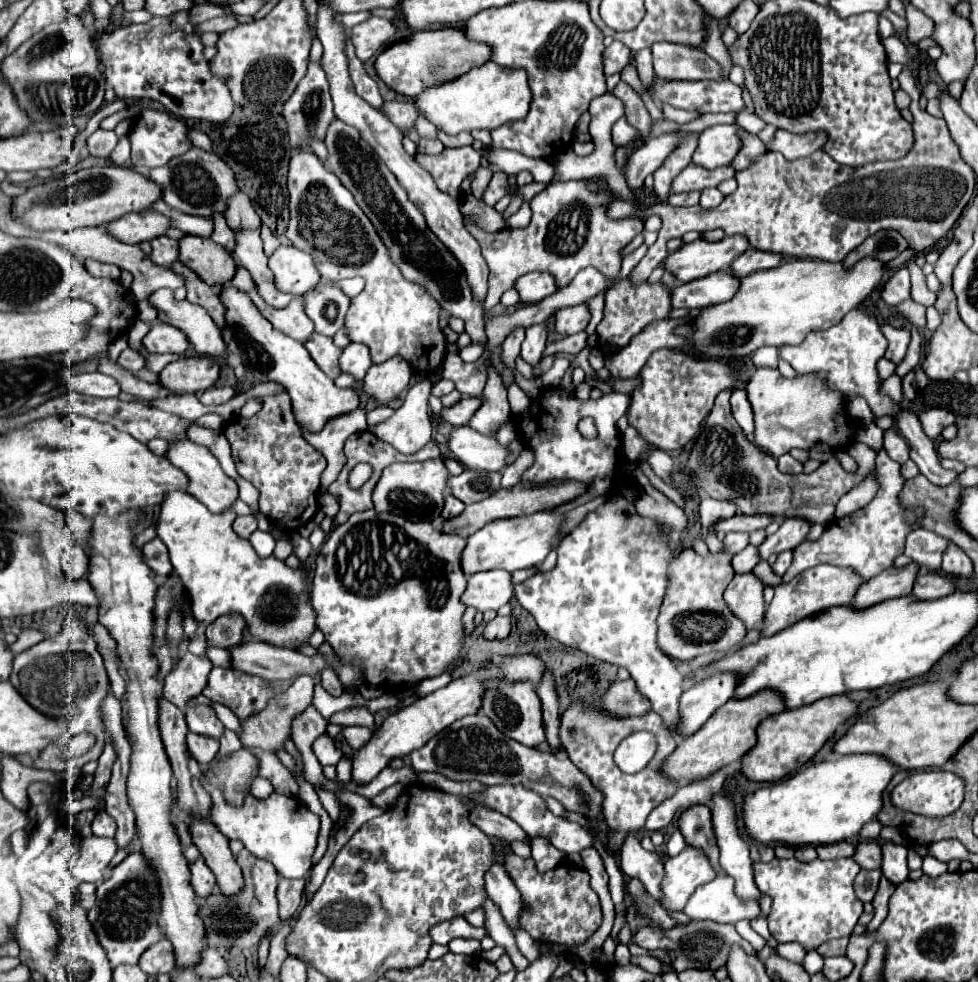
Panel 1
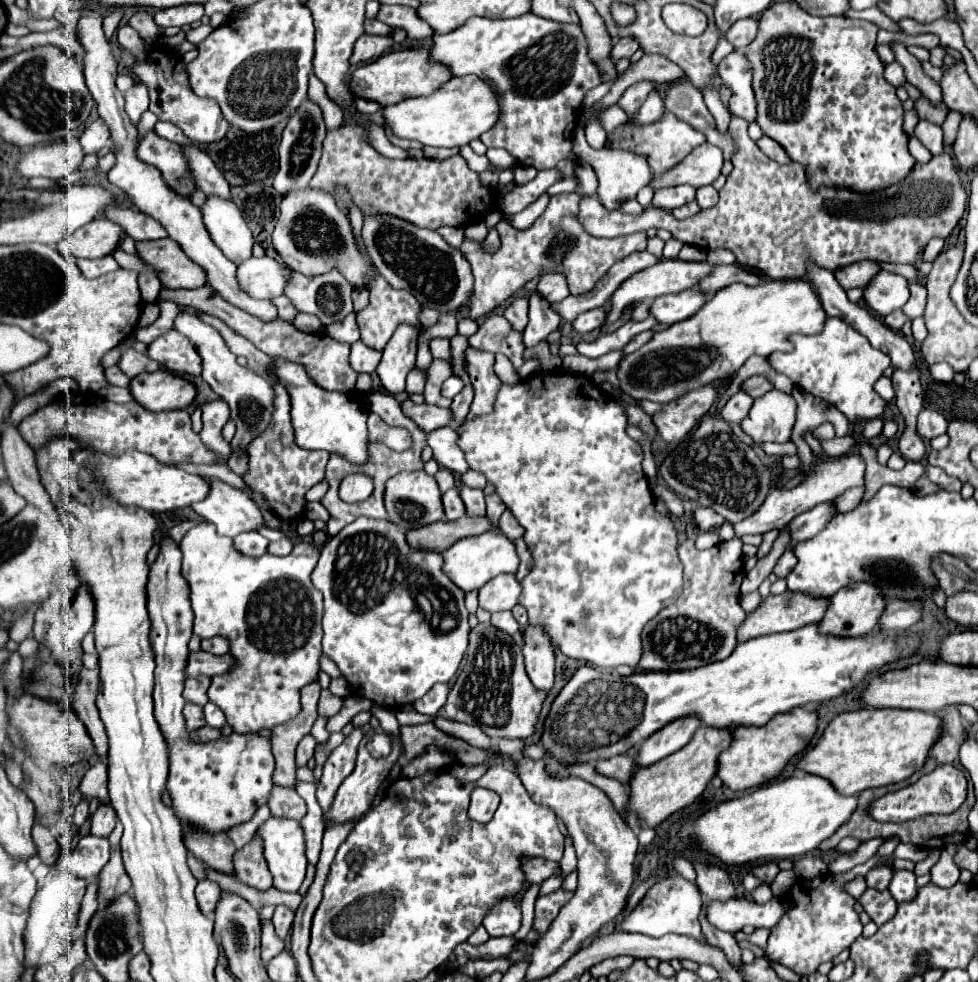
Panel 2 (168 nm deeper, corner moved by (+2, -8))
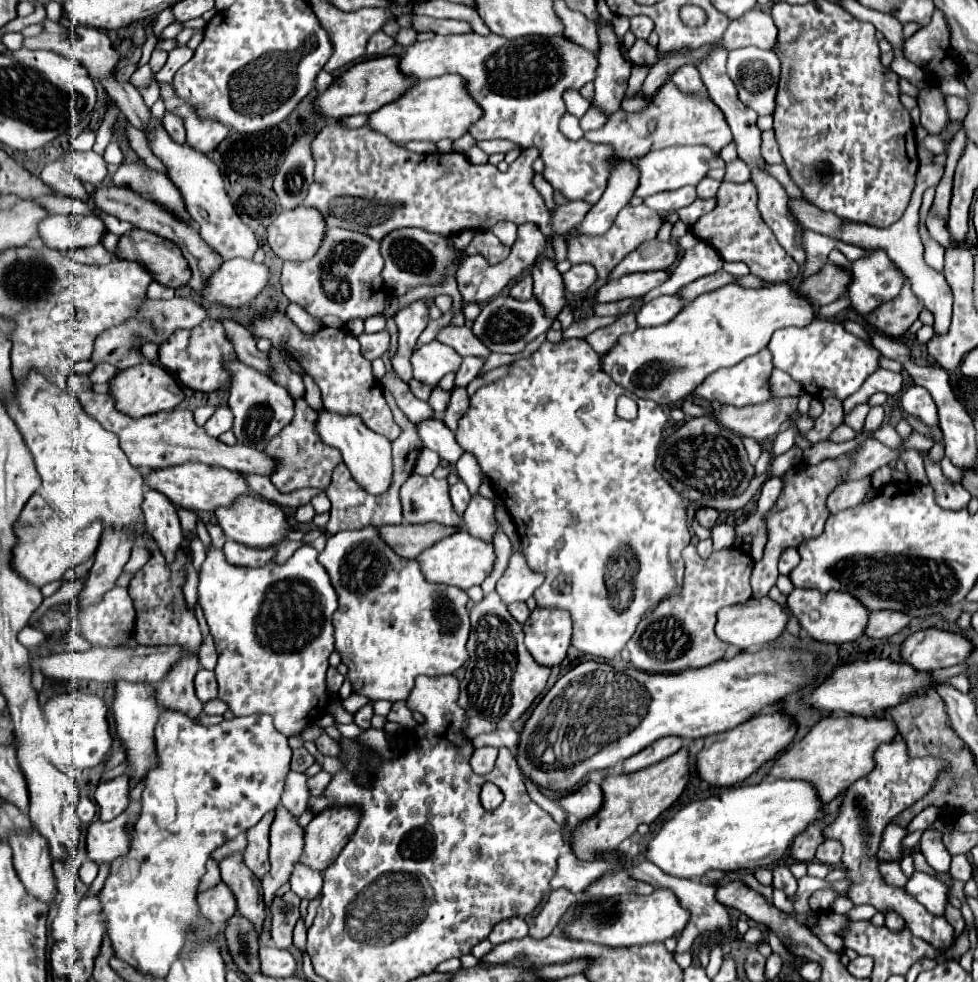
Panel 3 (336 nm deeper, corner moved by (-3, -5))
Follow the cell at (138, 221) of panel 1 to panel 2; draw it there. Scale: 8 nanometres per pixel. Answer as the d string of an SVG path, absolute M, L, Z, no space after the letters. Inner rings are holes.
M98 218L66 236L58 244L58 250L72 258L100 258L114 254L120 248L120 240L124 236L126 232L120 224Z

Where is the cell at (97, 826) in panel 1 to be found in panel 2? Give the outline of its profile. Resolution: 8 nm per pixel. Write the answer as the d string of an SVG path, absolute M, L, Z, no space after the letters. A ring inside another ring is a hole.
M100 806L90 822L92 822L92 830L90 830L92 836L108 838L112 834L112 830L114 830L114 824L116 824L116 812L112 808Z

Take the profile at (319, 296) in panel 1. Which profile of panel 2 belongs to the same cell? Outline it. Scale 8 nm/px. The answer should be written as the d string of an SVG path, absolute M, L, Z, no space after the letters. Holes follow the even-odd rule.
M338 270L314 278L294 272L286 288L286 296L294 308L318 316L324 326L340 322L352 312L350 294L352 286Z

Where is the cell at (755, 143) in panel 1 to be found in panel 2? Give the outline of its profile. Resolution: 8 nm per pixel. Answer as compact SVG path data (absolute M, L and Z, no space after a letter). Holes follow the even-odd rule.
M688 80L670 84L664 94L664 104L676 118L680 118L686 124L690 124L692 128L704 132L704 136L710 144L722 148L724 160L732 160L738 144L730 136L730 132L720 132L716 128L712 114L708 112L706 104L702 100L702 94Z

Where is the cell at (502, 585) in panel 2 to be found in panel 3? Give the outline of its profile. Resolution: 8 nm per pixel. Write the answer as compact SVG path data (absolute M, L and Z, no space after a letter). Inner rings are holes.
M513 551L503 577L497 581L497 593L507 605L515 601L527 601L541 583L543 573L533 571L527 565L523 551Z

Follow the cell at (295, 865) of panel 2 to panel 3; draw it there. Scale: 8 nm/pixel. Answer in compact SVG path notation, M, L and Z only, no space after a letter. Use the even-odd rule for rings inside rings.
M295 865L295 871L291 873L291 891L297 893L301 899L307 899L307 901L313 901L319 897L321 893L321 873L305 867L305 865Z

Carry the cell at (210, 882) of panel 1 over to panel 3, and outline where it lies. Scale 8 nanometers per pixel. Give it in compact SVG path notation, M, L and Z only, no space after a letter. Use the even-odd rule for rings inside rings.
M223 883L199 893L197 903L201 907L201 913L205 913L205 917L211 919L213 923L225 923L237 911L235 897L233 897L231 889Z

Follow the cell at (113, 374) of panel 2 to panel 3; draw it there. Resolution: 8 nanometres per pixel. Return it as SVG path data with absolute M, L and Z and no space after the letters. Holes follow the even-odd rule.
M99 363L99 365L95 365L95 369L89 373L89 379L91 379L93 383L107 383L111 377L115 377L115 373L117 373L117 367L113 367L113 365L109 365L109 363Z

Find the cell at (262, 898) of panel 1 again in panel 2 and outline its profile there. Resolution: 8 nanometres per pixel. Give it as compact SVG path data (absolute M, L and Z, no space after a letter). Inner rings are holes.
M254 838L252 842L248 842L242 850L236 852L232 862L234 862L234 876L244 884L260 892L266 892L268 888L272 888L272 876L262 856L262 840Z

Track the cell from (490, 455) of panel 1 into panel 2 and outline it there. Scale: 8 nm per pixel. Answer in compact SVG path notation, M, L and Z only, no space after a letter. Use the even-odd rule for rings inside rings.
M452 426L438 428L428 434L428 446L434 450L434 458L440 466L464 474L468 472L468 462L464 460L464 452L458 446L458 430Z

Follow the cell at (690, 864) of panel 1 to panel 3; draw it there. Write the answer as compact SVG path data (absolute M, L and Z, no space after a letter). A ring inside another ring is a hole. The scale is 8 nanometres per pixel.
M655 889L651 895L617 895L617 897L587 901L587 903L577 901L561 917L559 931L569 939L591 941L605 947L635 947L635 945L639 947L639 945L649 945L649 943L663 943L669 937L677 937L687 925L689 917L691 915L685 913L685 909L677 903L675 893L671 893L669 889Z

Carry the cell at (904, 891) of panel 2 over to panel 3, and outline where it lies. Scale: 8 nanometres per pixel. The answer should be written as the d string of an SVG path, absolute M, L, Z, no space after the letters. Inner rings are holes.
M915 871L913 877L909 879L909 883L905 885L905 889L935 917L943 917L945 907L949 905L949 887L933 875L927 873L919 873Z

